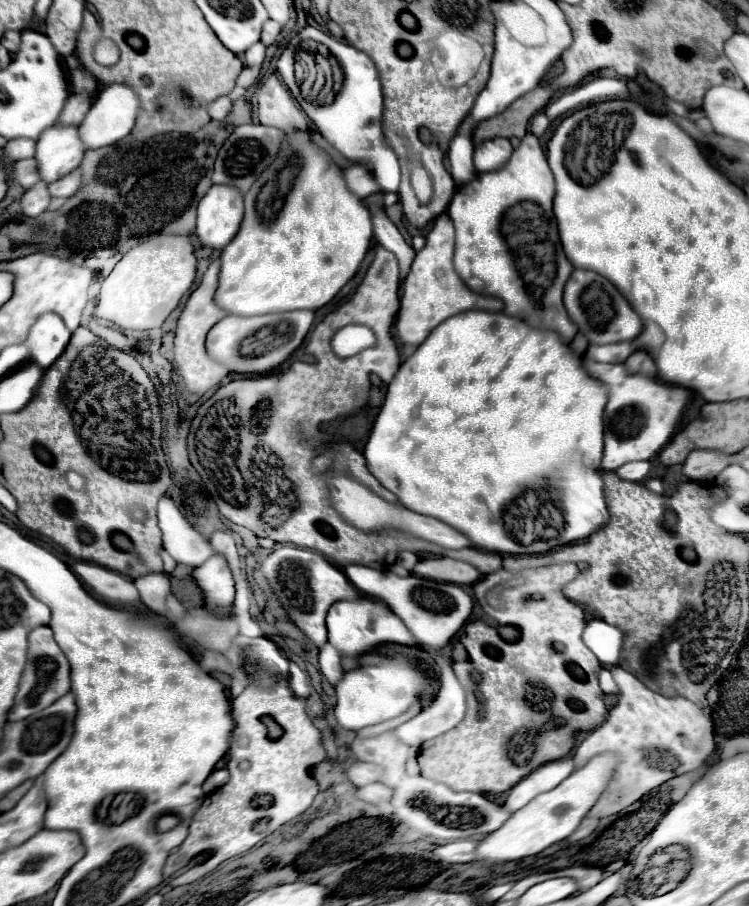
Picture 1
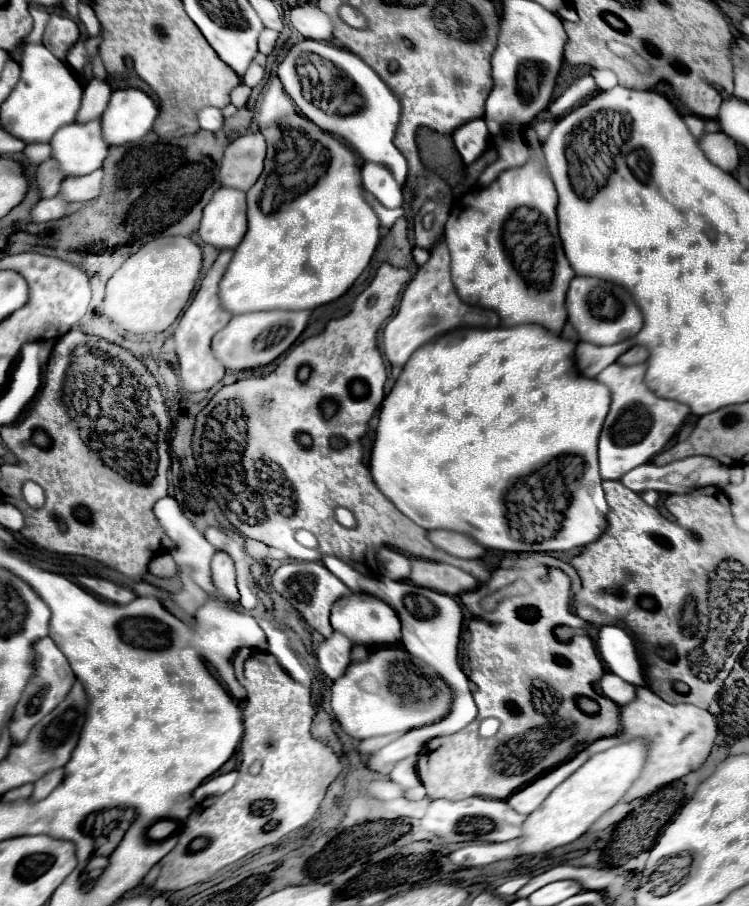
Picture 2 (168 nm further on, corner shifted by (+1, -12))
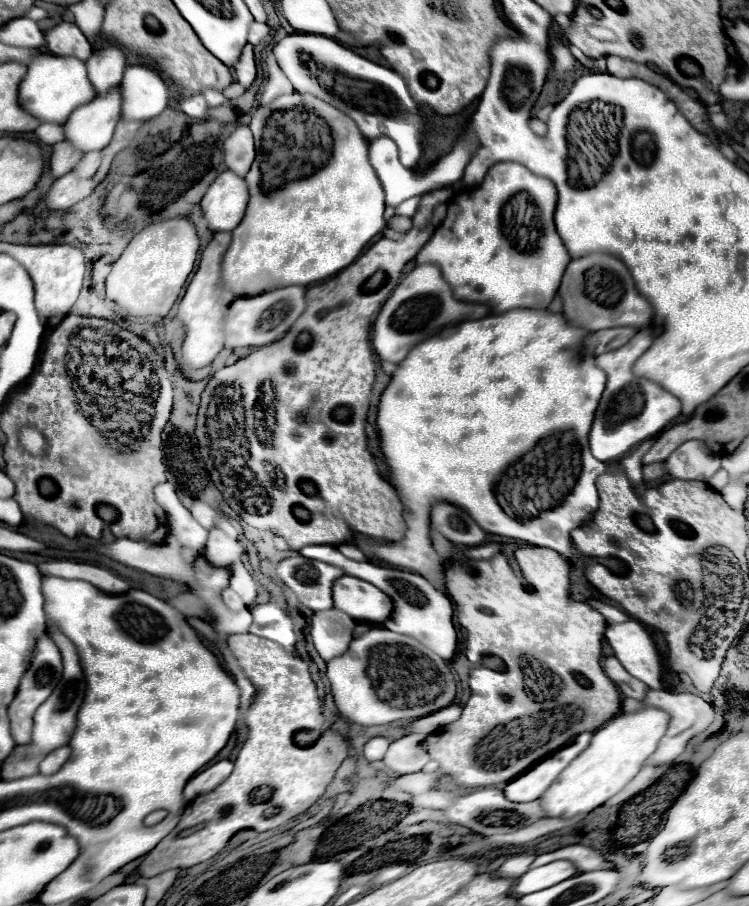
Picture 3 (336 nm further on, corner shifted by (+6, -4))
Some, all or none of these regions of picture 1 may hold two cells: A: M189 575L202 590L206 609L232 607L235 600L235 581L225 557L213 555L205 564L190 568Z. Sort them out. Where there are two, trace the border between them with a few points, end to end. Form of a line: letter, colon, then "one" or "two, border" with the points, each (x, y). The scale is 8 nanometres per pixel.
A: one

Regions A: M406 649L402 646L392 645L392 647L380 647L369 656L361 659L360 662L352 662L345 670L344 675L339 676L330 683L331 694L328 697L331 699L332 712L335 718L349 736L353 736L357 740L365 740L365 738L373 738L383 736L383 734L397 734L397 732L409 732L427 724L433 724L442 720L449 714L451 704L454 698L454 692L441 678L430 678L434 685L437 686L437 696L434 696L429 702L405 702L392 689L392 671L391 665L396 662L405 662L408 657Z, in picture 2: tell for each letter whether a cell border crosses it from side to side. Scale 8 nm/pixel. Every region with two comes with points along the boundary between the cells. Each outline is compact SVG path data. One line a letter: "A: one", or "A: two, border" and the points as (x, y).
A: one

